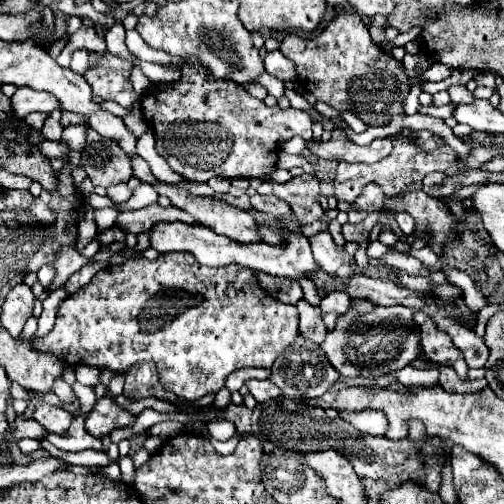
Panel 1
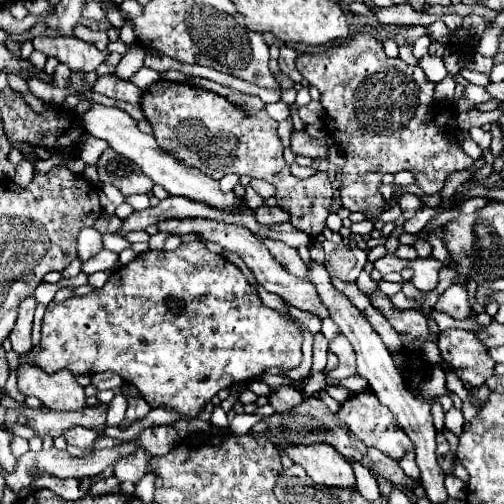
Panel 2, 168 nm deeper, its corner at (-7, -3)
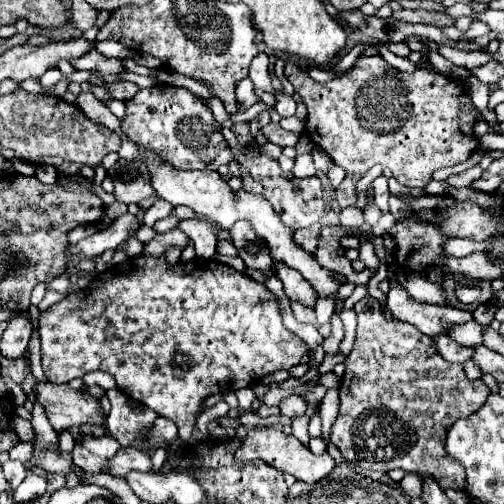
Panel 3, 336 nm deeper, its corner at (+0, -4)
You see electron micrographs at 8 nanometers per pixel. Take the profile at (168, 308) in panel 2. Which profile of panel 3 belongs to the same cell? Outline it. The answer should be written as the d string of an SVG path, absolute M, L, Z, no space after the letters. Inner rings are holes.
M133 256L127 258L125 262L111 266L109 270L101 272L95 276L95 280L85 288L85 290L77 290L67 294L61 302L53 304L49 310L39 314L39 336L41 336L41 358L43 358L43 372L47 376L49 382L61 384L61 382L71 382L73 378L83 378L83 374L93 372L93 370L101 370L107 372L115 378L117 388L131 398L133 402L147 406L151 410L155 410L159 416L165 416L169 420L173 420L179 428L179 436L183 442L189 442L191 438L191 430L195 428L195 420L201 412L201 402L211 396L211 394L229 394L229 392L237 392L241 388L251 388L253 384L257 384L261 378L265 378L271 372L277 370L289 370L291 366L301 362L301 356L307 354L307 344L299 338L293 336L281 320L281 310L279 310L279 298L269 292L265 288L265 284L259 284L255 280L249 280L249 276L233 270L231 266L225 266L217 260L203 260L203 258L193 258L191 262L179 262L177 266L169 266L165 258L153 258L153 256Z

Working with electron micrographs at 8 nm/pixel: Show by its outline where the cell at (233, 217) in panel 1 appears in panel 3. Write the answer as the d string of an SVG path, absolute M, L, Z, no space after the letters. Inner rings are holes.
M275 264L277 268L277 278L283 282L285 286L285 294L289 300L295 300L303 306L315 306L317 302L317 294L313 290L313 286L297 272L291 268L285 268L285 264Z

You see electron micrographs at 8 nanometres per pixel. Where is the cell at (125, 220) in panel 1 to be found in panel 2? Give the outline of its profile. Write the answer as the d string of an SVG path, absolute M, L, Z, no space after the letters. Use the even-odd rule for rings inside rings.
M164 219L164 221L158 221L156 223L158 231L160 233L166 233L166 235L186 235L186 233L202 233L204 239L208 241L214 241L218 243L220 247L236 253L238 257L242 257L242 261L250 267L250 271L254 273L256 281L270 293L276 293L280 295L286 303L298 307L298 309L306 309L318 317L328 317L328 311L324 311L324 305L320 303L320 299L316 299L316 289L312 287L312 283L308 283L306 279L302 277L296 277L296 275L290 275L276 259L274 255L260 243L260 239L248 231L246 227L238 227L238 225L226 225L226 223L218 223L218 221L210 221L210 219Z

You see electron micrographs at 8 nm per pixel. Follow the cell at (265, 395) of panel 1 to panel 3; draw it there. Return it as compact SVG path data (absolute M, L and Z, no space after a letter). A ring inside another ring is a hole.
M289 396L289 398L281 400L279 408L281 408L281 414L283 414L283 416L295 418L295 416L303 416L303 414L305 414L307 402L305 402L301 396Z

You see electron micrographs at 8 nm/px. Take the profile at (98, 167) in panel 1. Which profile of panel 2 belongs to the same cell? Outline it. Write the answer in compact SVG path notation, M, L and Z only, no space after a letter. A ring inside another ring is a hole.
M110 149L98 161L98 177L102 183L114 185L122 195L148 193L152 189L152 179L148 179L136 163L130 159L114 155Z

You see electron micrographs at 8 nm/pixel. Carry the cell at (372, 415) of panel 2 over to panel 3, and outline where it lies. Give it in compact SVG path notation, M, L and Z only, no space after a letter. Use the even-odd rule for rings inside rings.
M365 296L353 308L357 312L357 338L355 346L345 360L345 376L341 378L339 394L339 416L331 426L331 442L341 450L343 458L349 462L377 462L391 468L403 468L405 472L415 472L421 476L433 478L443 490L463 490L465 488L465 470L463 466L449 456L445 450L447 430L455 420L465 418L485 404L491 394L483 380L469 380L461 364L447 362L435 348L433 340L417 330L413 324L385 318L381 304L373 296Z

